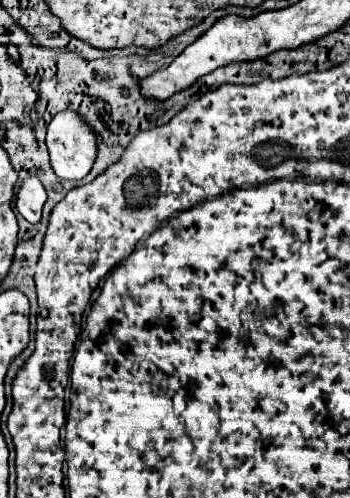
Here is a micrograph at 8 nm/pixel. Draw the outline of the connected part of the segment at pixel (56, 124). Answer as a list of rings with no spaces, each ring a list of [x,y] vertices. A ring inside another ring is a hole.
[[[73,110],[59,112],[51,120],[51,124],[47,126],[47,148],[49,148],[49,156],[51,156],[51,168],[63,180],[85,178],[89,174],[95,154],[97,154],[97,142],[95,142],[93,130]]]

